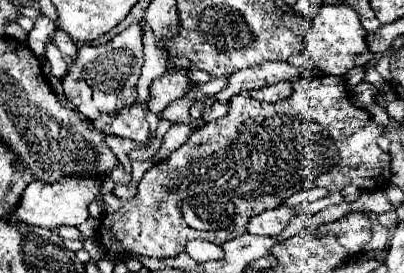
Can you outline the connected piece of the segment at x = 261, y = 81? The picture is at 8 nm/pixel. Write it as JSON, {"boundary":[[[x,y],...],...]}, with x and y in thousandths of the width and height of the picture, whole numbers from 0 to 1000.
{"boundary":[[[656,223],[646,238],[582,260],[567,282],[562,319],[537,341],[537,363],[542,377],[562,377],[572,348],[587,348],[597,333],[646,326],[646,319],[661,319],[691,297],[730,297],[757,267],[760,260],[730,253],[715,223]]]}

